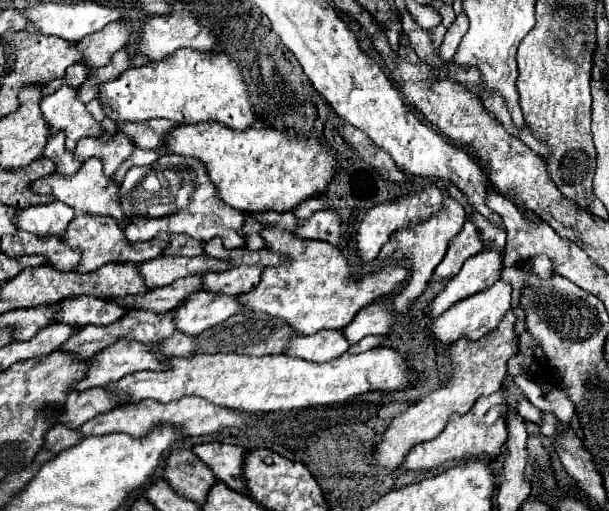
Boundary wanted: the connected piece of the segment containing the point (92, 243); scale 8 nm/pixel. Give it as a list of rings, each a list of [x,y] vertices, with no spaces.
[[[75,216],[63,236],[63,240],[71,246],[71,248],[81,248],[83,250],[83,258],[77,266],[77,270],[87,270],[93,272],[97,268],[101,268],[107,262],[145,262],[151,258],[157,258],[163,254],[163,250],[167,248],[169,242],[169,234],[163,232],[161,236],[149,240],[149,242],[137,242],[137,244],[129,244],[129,240],[125,240],[125,232],[123,226],[117,224],[115,220],[109,220],[109,216]]]

